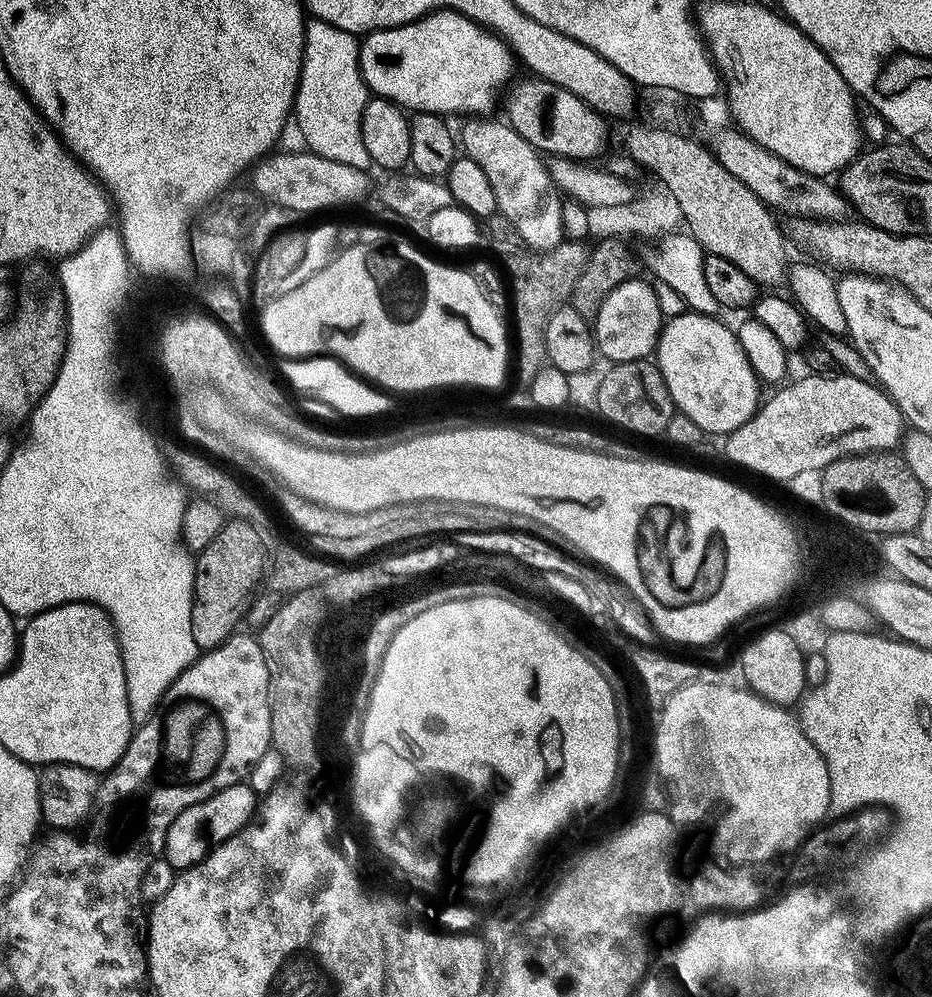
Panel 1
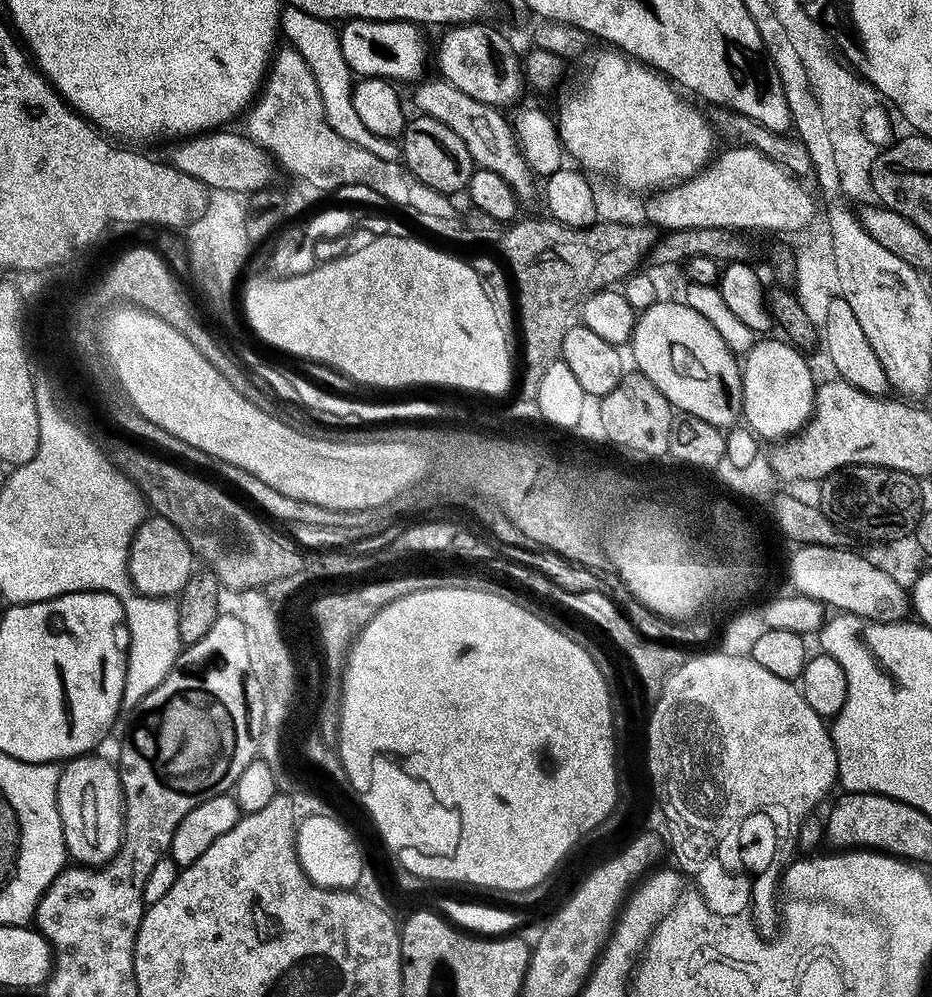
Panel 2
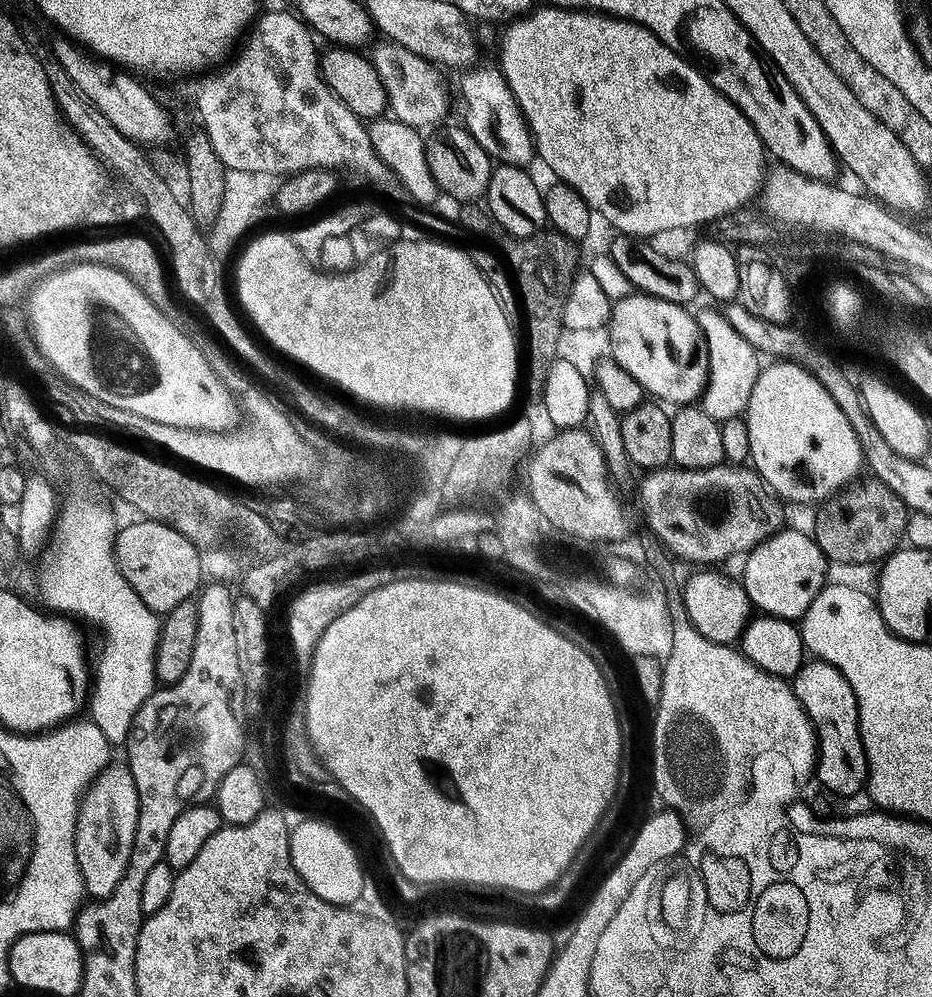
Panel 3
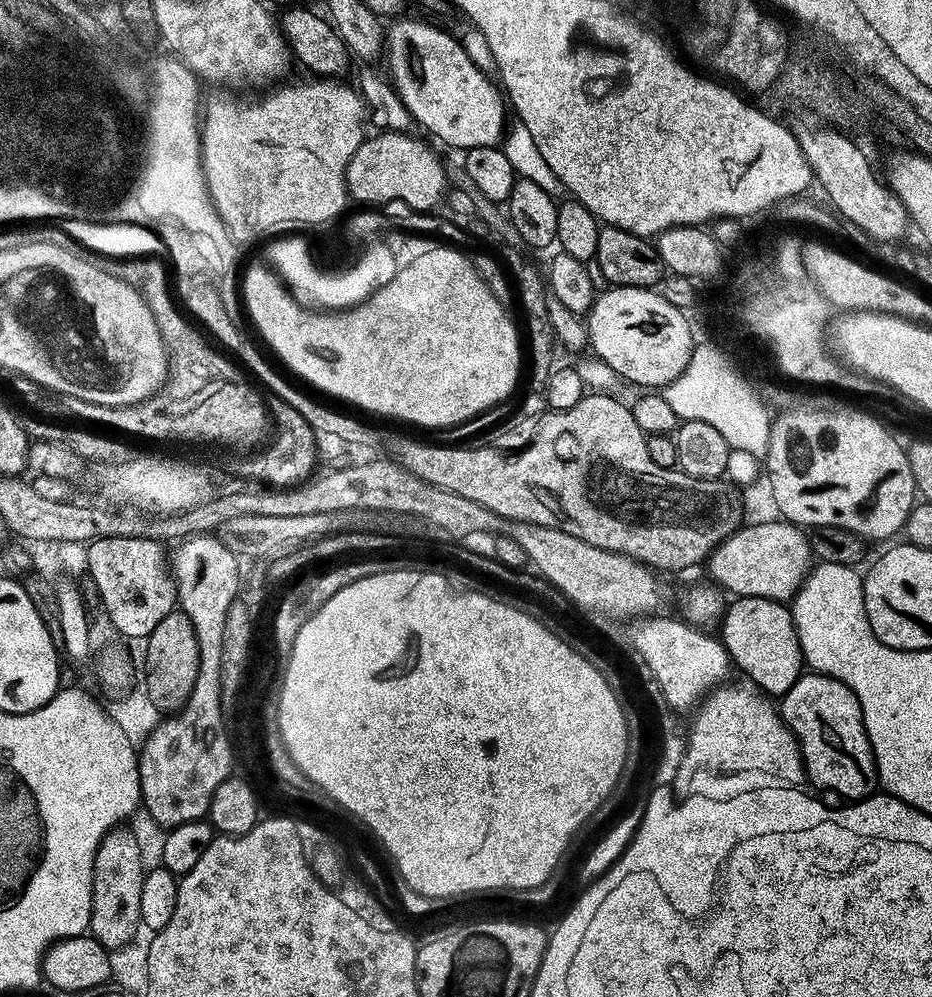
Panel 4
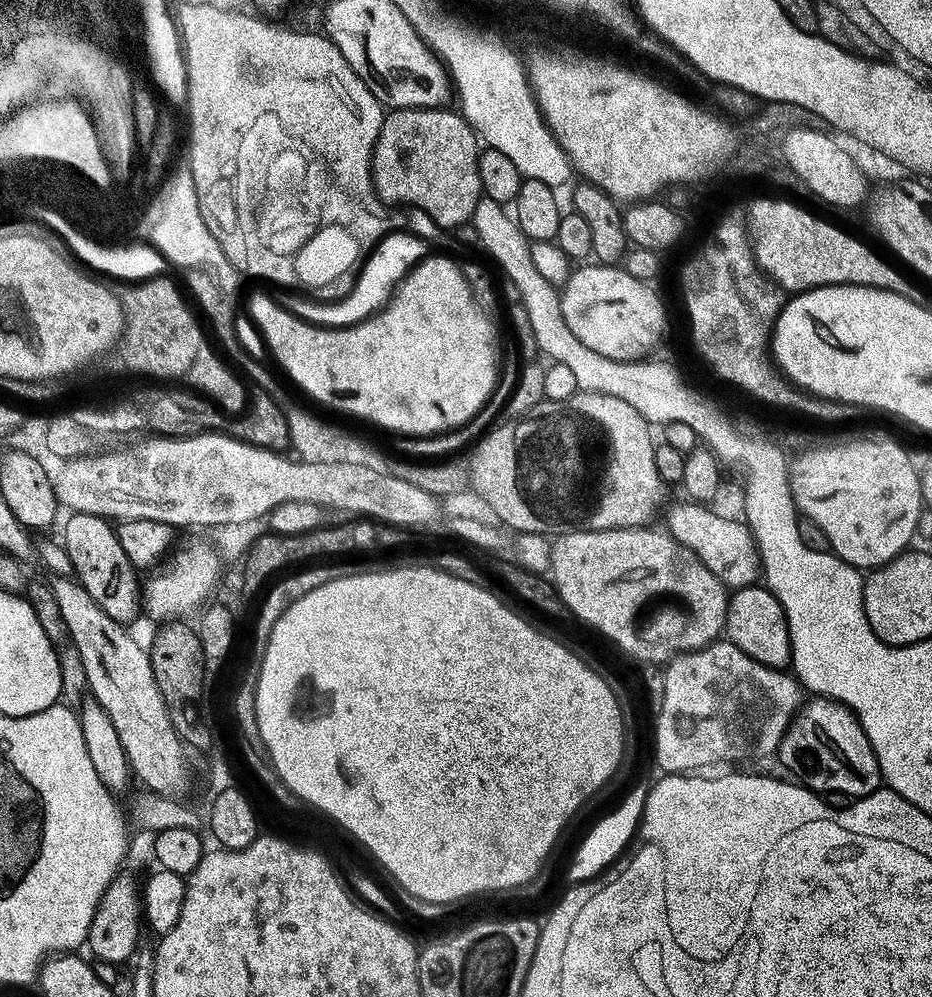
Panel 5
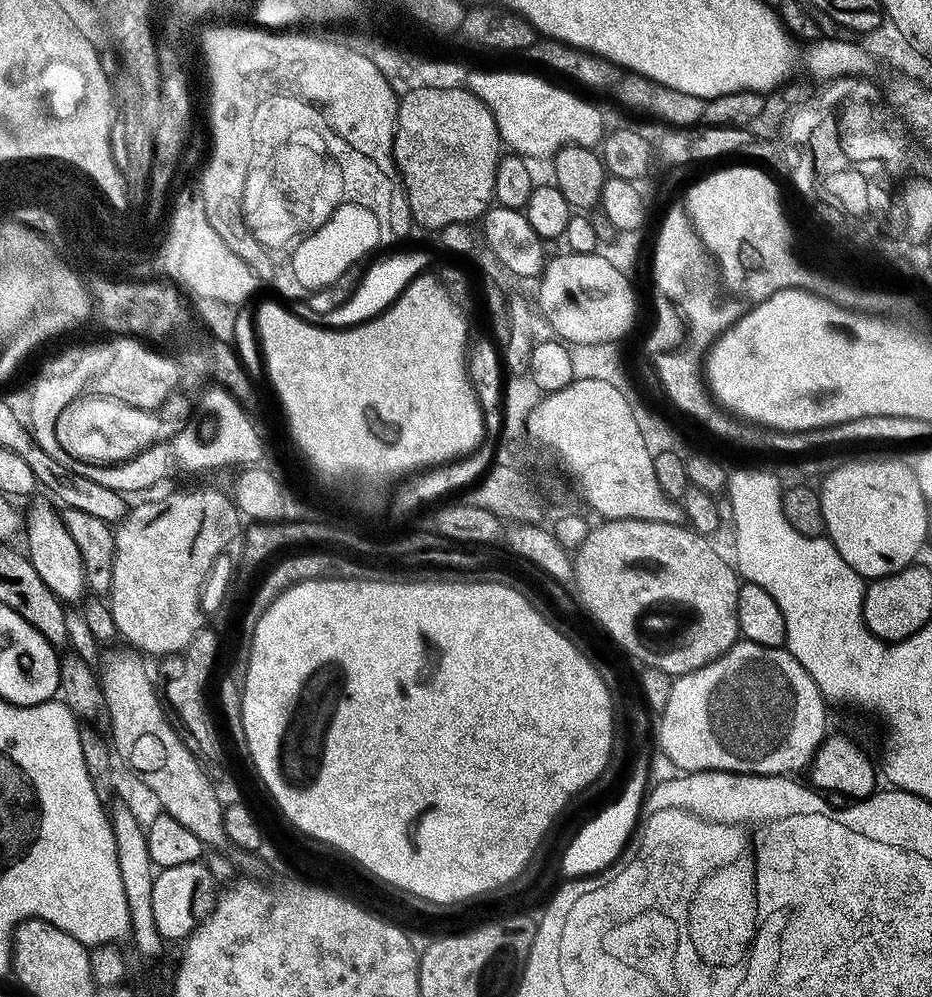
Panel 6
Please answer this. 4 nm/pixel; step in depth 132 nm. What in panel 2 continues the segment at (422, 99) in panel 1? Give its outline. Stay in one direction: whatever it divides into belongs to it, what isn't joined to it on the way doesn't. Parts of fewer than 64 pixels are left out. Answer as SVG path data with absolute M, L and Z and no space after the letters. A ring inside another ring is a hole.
M349 20L338 33L342 54L357 77L381 76L393 82L416 82L425 75L424 63L430 60L430 44L428 48L420 32L423 31L417 25L403 20Z

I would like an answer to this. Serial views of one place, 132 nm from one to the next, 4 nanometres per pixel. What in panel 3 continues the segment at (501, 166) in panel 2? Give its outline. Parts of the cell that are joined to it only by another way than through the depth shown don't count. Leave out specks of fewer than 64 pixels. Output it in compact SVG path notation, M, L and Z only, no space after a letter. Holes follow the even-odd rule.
M381 39L379 43L371 45L370 59L374 70L378 70L378 78L382 78L388 99L387 111L393 116L391 119L406 125L409 130L438 123L448 112L448 88L440 77L441 69L426 58L418 58L418 54L406 50L406 46L398 46L393 40Z

